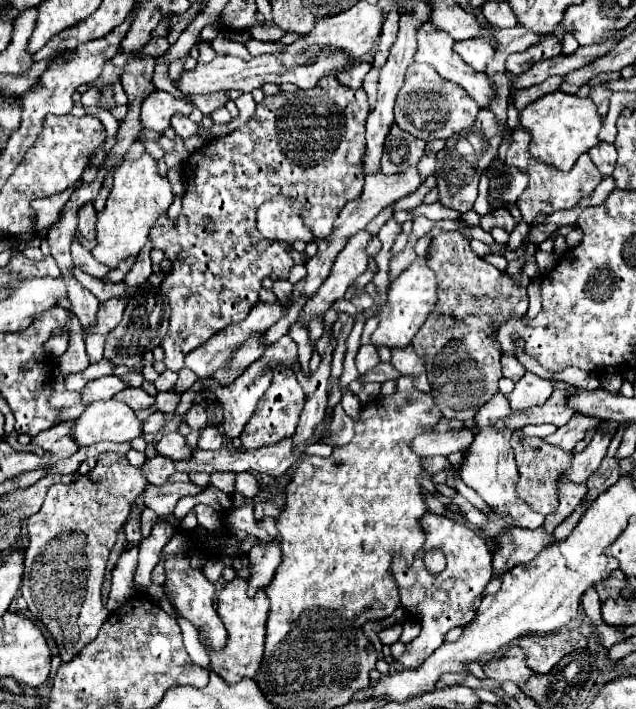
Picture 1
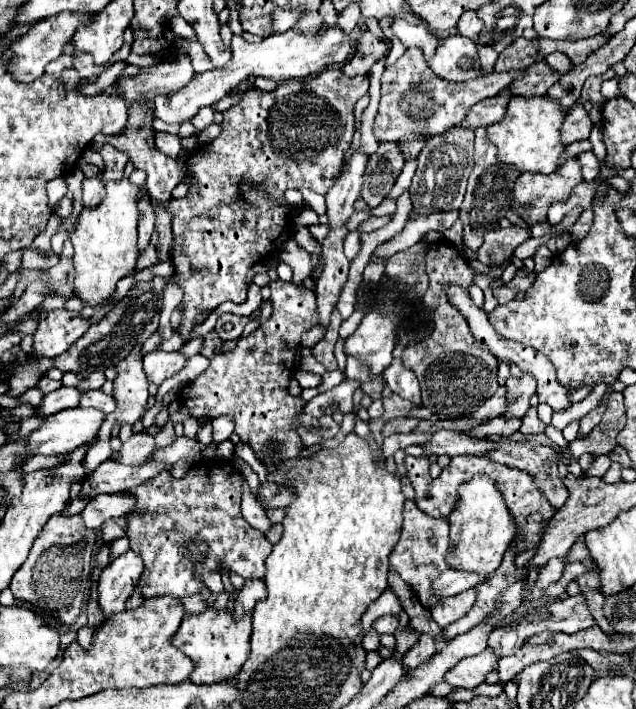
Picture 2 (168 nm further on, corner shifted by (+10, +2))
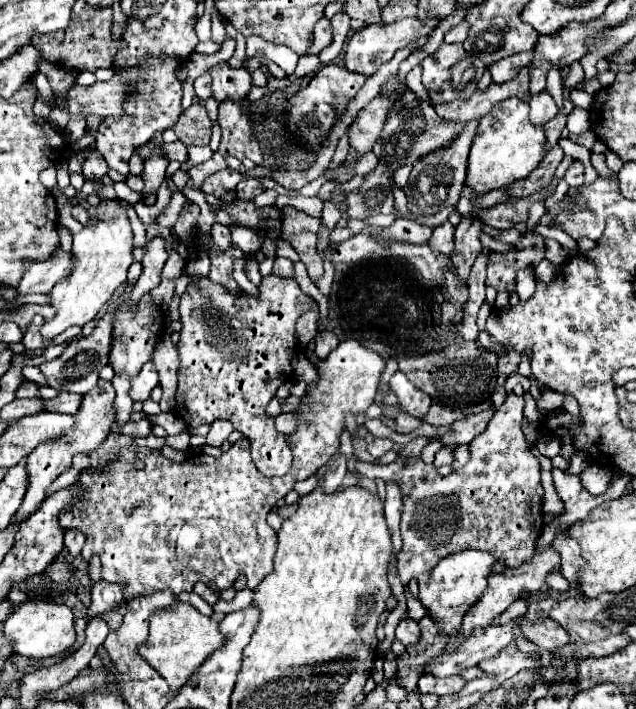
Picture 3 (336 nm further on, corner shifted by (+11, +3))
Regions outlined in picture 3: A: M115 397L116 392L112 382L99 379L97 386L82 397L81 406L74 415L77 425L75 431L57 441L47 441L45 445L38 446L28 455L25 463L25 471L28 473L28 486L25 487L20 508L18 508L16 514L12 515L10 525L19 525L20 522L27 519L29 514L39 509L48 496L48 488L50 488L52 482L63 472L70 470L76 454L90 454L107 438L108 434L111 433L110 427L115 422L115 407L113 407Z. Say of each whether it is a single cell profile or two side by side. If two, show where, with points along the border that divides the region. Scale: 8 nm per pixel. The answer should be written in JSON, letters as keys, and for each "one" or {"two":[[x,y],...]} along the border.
{"A":"one"}

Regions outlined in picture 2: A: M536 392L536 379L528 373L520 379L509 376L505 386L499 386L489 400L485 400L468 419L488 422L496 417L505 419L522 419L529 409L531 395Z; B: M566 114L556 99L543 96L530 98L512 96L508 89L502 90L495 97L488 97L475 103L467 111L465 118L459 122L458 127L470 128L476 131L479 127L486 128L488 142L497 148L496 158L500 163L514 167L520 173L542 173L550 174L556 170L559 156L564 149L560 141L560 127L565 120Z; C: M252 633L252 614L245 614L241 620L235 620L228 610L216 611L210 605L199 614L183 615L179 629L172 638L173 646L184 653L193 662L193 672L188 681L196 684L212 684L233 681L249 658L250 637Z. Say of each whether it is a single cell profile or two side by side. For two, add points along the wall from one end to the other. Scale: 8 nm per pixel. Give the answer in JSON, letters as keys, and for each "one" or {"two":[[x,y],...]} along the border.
{"A":{"two":[[505,386],[507,400],[502,415]]},"B":{"two":[[511,95],[503,115],[497,122],[492,122],[485,127]]},"C":"one"}

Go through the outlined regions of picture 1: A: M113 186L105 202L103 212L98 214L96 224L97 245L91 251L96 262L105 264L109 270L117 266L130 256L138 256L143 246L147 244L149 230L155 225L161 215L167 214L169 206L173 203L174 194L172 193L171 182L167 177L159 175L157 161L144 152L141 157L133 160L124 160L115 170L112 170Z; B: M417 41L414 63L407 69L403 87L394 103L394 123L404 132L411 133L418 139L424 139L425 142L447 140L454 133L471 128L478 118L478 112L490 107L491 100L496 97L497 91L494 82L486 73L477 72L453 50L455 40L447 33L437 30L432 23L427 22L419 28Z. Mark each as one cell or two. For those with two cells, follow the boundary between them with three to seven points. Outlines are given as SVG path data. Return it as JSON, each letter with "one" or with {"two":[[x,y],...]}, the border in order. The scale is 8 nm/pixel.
{"A":"one","B":{"two":[[414,62],[428,64],[443,78],[455,82],[479,110]]}}

